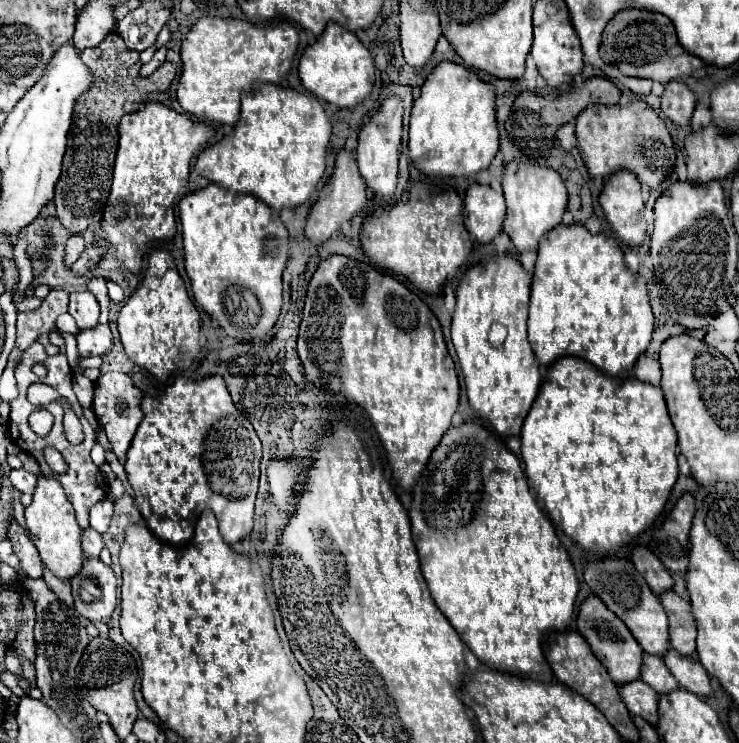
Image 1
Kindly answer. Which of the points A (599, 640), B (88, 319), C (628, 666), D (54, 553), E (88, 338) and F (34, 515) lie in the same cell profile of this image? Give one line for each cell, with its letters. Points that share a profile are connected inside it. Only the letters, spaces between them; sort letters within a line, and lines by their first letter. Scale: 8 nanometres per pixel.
A C
B
D F
E

